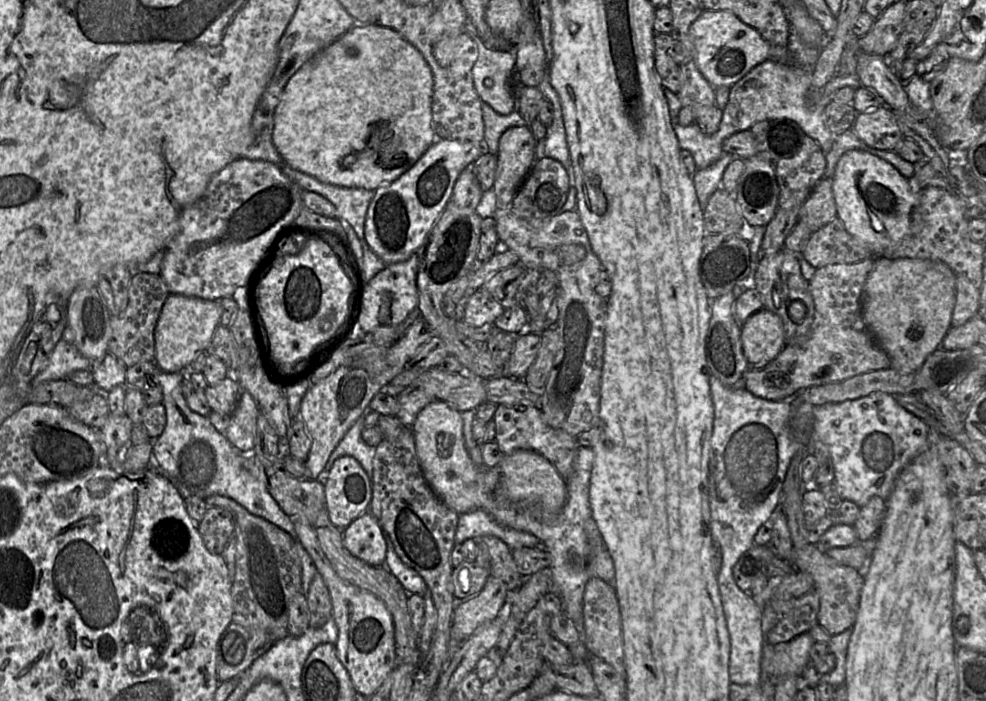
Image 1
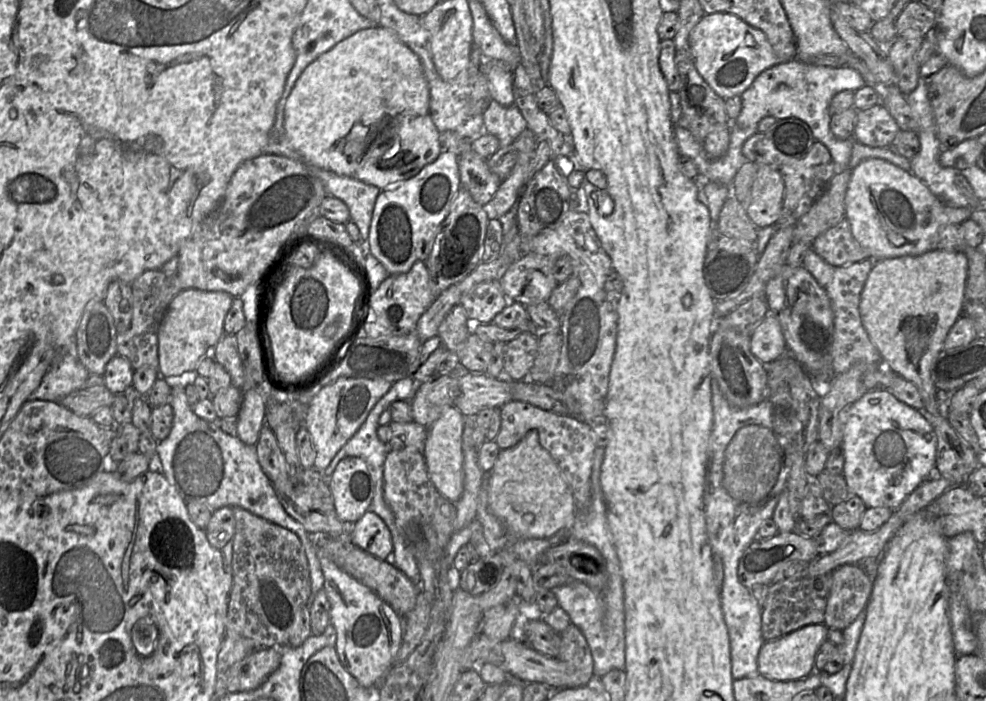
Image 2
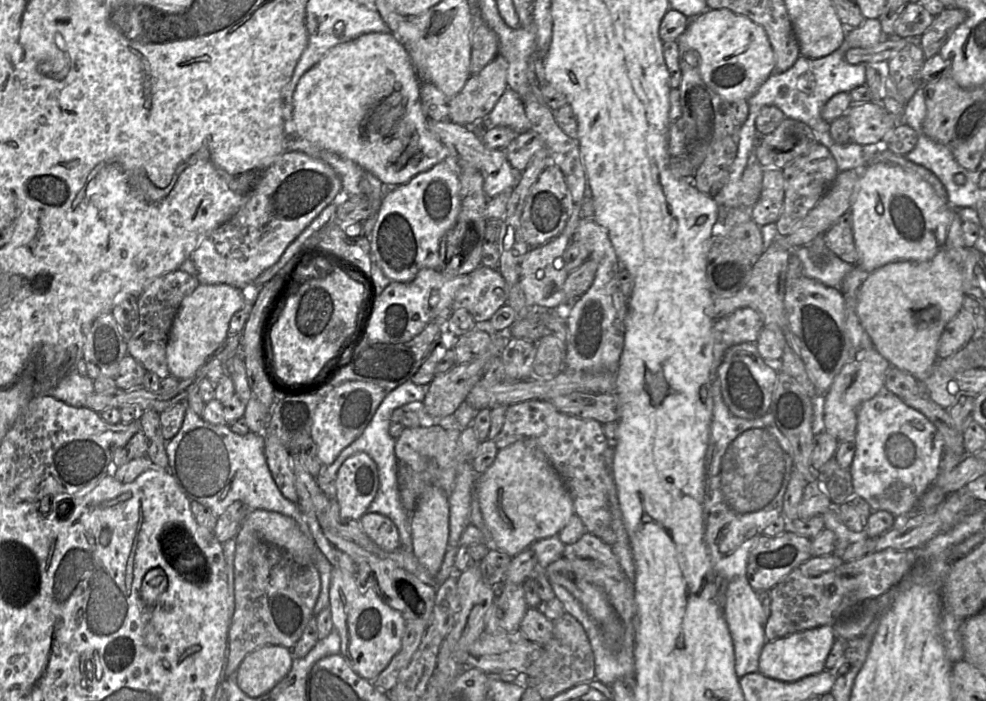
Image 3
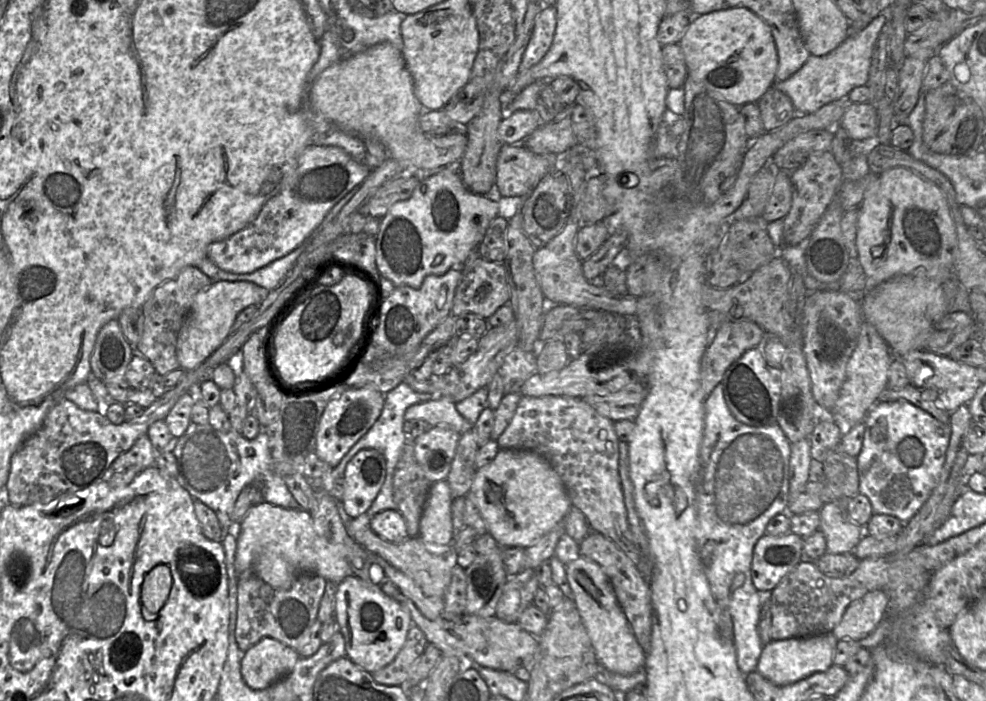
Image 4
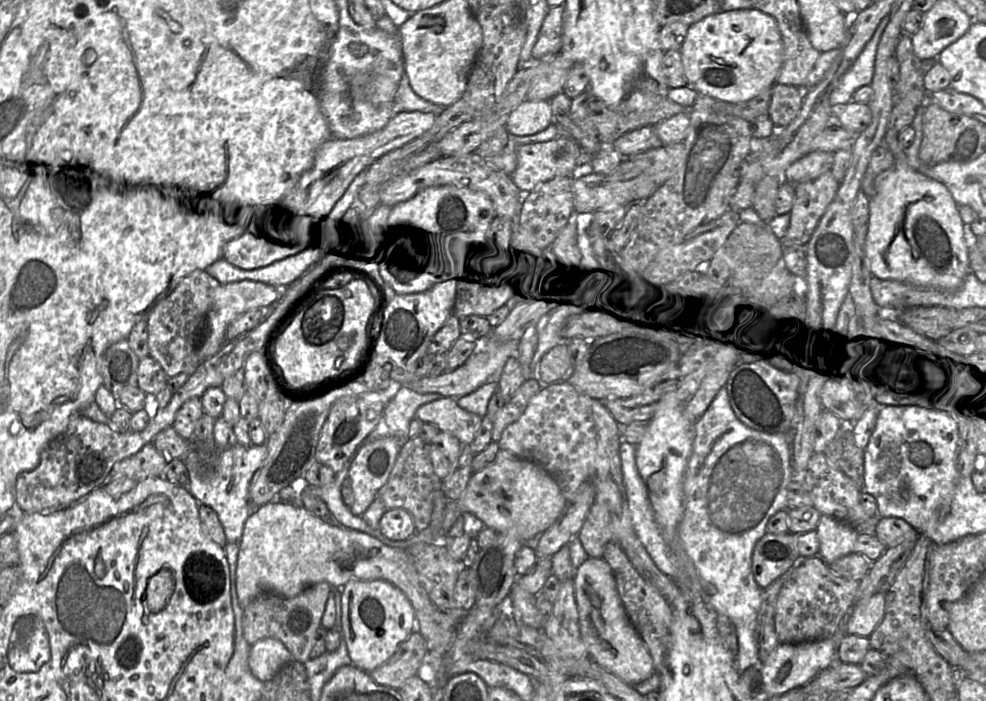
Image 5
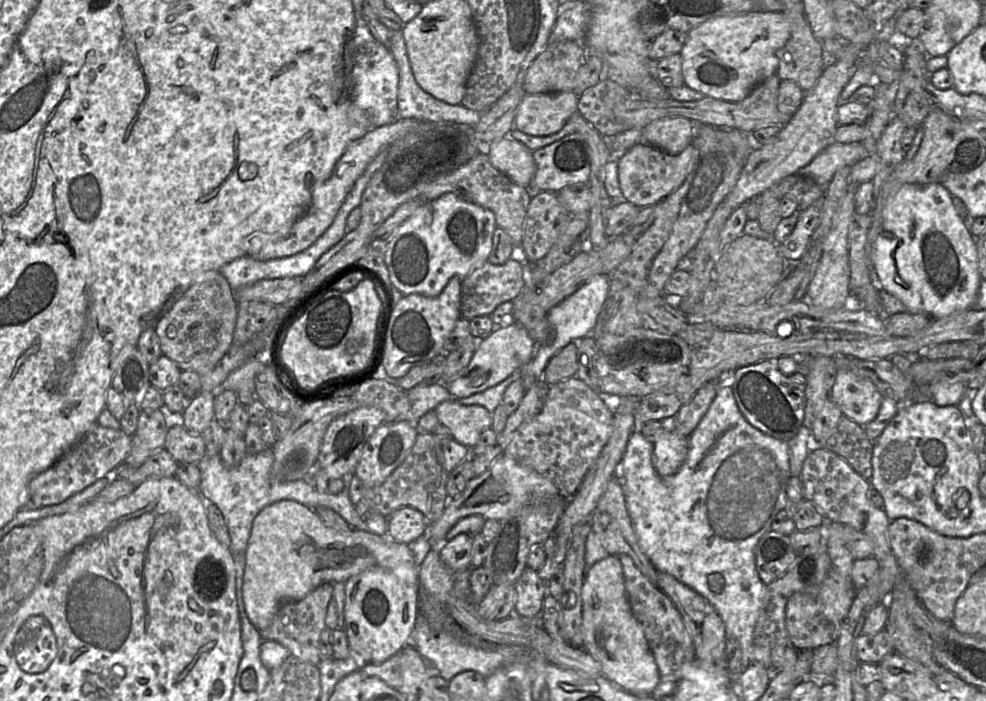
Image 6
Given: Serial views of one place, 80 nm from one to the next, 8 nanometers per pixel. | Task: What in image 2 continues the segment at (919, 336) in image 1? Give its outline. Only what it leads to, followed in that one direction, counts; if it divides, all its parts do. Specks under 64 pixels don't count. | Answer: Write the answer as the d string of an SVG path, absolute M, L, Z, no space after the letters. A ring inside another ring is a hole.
M941 249L928 250L919 255L891 257L874 261L860 298L860 315L871 342L879 351L882 363L895 374L913 383L920 391L924 408L932 414L941 413L941 404L932 383L931 367L944 340L963 314L967 258L963 253Z

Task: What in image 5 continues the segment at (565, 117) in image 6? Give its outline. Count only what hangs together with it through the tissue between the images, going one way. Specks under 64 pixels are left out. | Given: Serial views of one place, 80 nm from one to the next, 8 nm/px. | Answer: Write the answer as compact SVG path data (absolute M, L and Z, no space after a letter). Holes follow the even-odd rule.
M525 99L509 116L505 129L510 136L530 136L553 123L550 100Z

